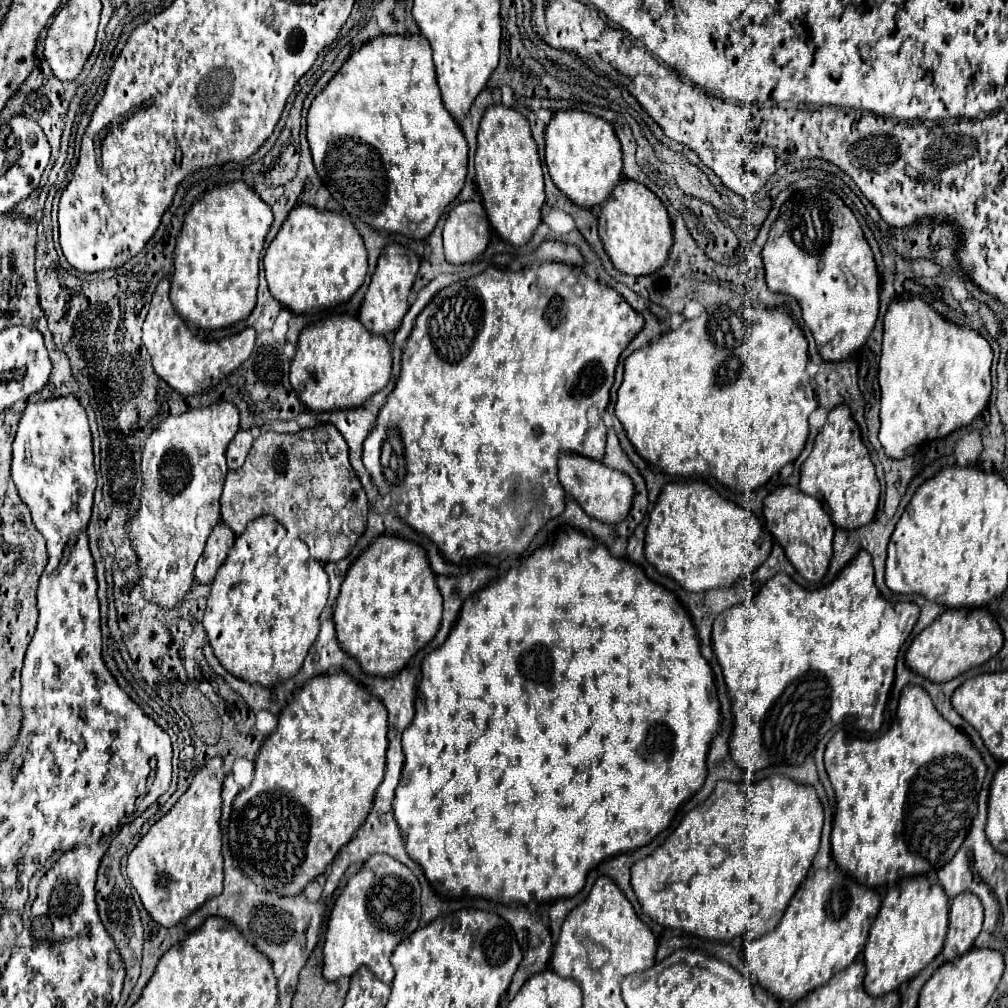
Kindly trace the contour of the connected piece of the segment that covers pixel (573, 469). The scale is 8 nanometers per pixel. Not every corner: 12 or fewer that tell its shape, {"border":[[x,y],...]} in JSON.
{"border":[[579,454],[559,458],[559,482],[587,516],[625,520],[633,480]]}

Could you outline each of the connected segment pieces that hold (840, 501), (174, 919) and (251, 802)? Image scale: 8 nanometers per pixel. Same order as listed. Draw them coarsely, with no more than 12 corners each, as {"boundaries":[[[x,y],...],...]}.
{"boundaries":[[[851,410],[829,412],[801,492],[837,528],[873,522],[879,480]],[[223,760],[129,854],[147,914],[175,926],[223,890]],[[347,672],[281,710],[231,854],[301,894],[383,782],[387,710]]]}

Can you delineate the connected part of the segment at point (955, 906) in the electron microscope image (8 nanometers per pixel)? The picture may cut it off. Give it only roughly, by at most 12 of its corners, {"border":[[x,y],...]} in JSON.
{"border":[[963,892],[951,902],[945,960],[973,948],[983,904]]}

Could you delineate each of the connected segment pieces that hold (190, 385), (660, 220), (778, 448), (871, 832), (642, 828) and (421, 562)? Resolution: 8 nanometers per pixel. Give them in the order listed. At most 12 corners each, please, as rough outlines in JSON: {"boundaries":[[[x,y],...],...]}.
{"boundaries":[[[163,278],[143,322],[155,374],[183,396],[217,386],[257,332],[191,334]],[[621,180],[599,236],[613,266],[653,274],[673,246],[663,202]],[[707,308],[625,358],[641,458],[757,490],[805,448],[807,340]],[[929,694],[835,733],[831,854],[863,886],[933,874],[987,772]],[[565,528],[421,664],[441,898],[575,896],[707,778],[691,616]],[[379,536],[333,622],[369,676],[395,676],[439,630],[425,550]]]}

